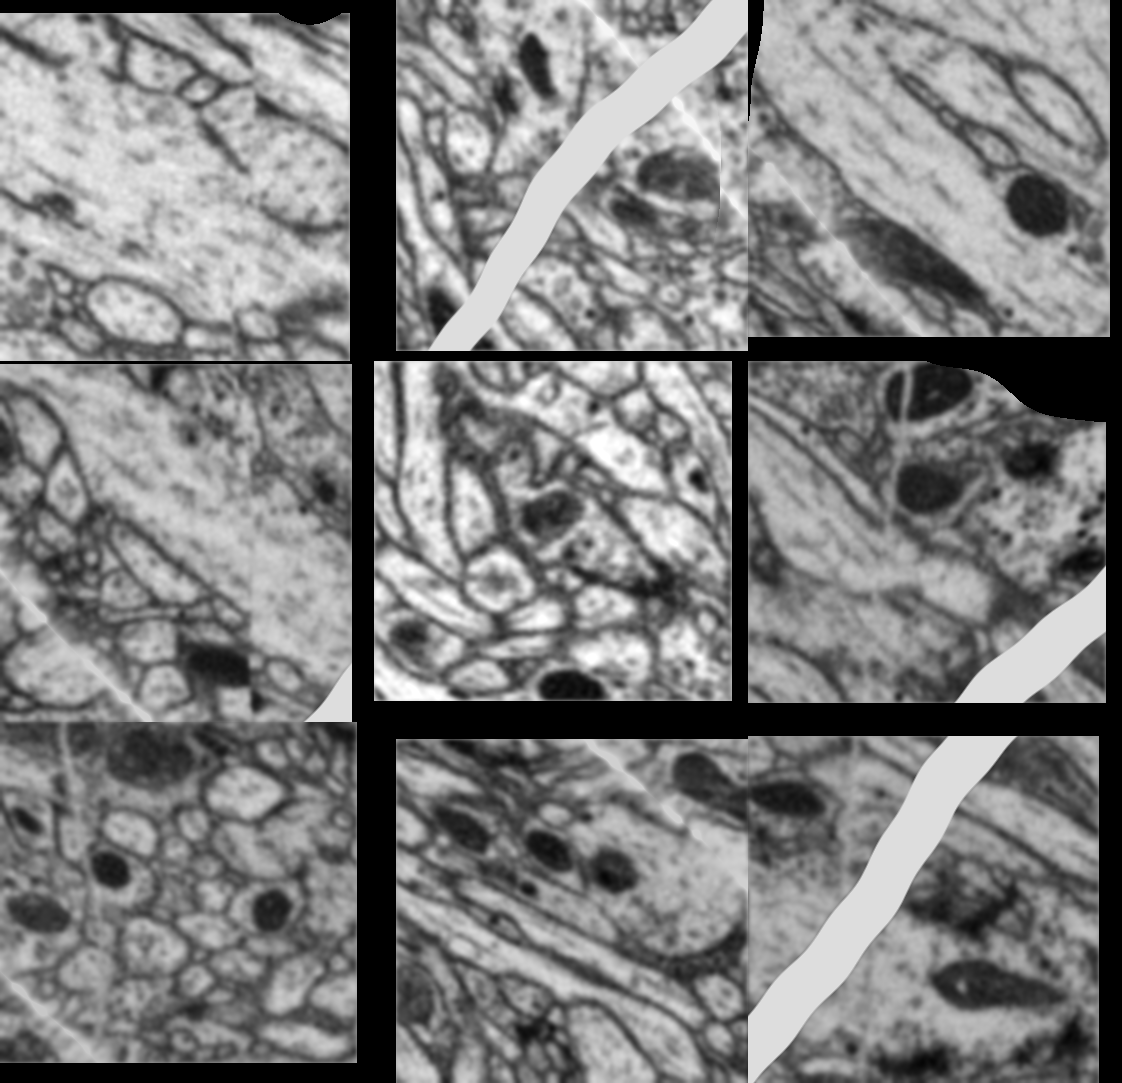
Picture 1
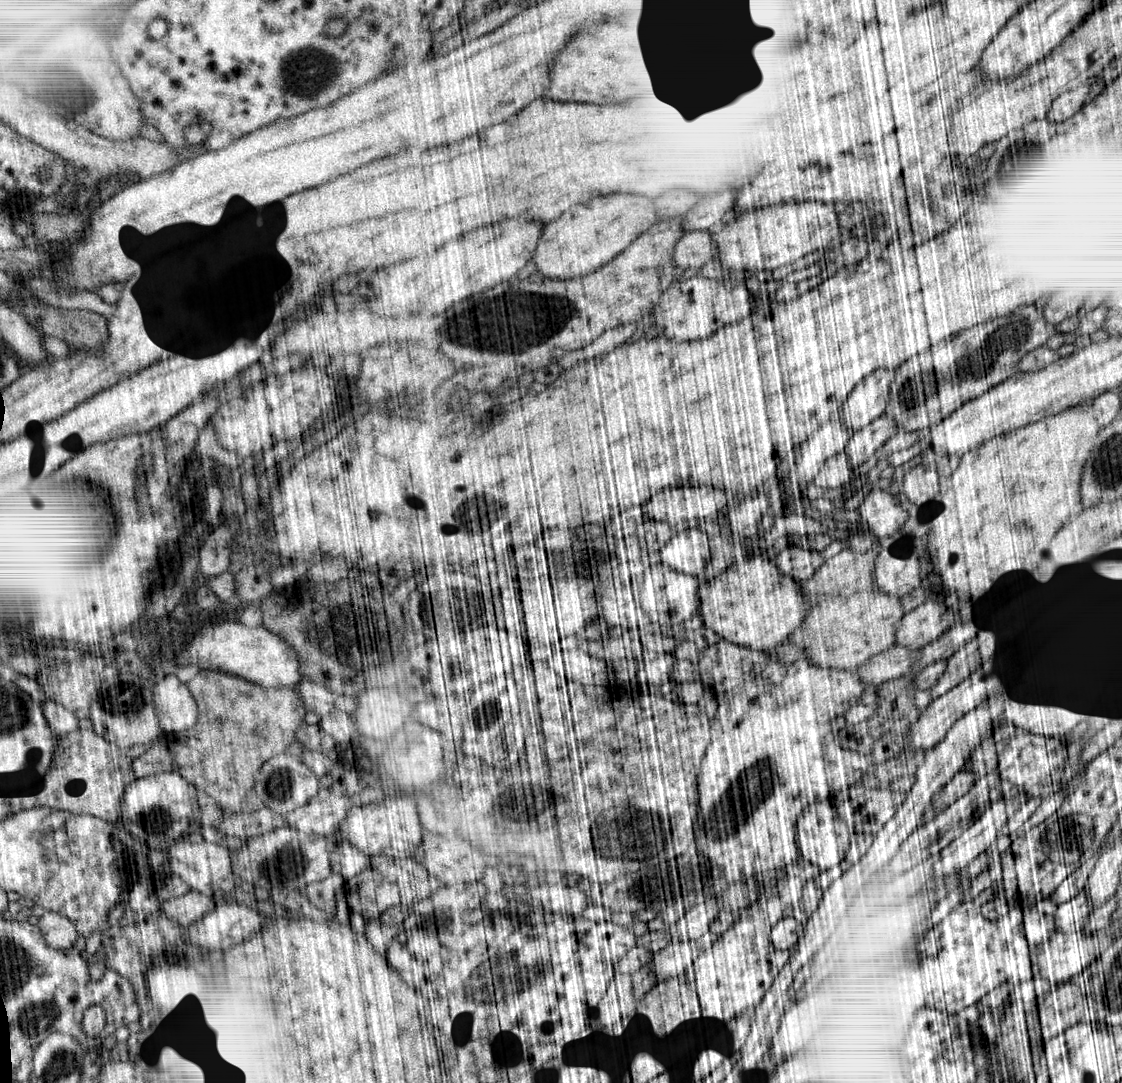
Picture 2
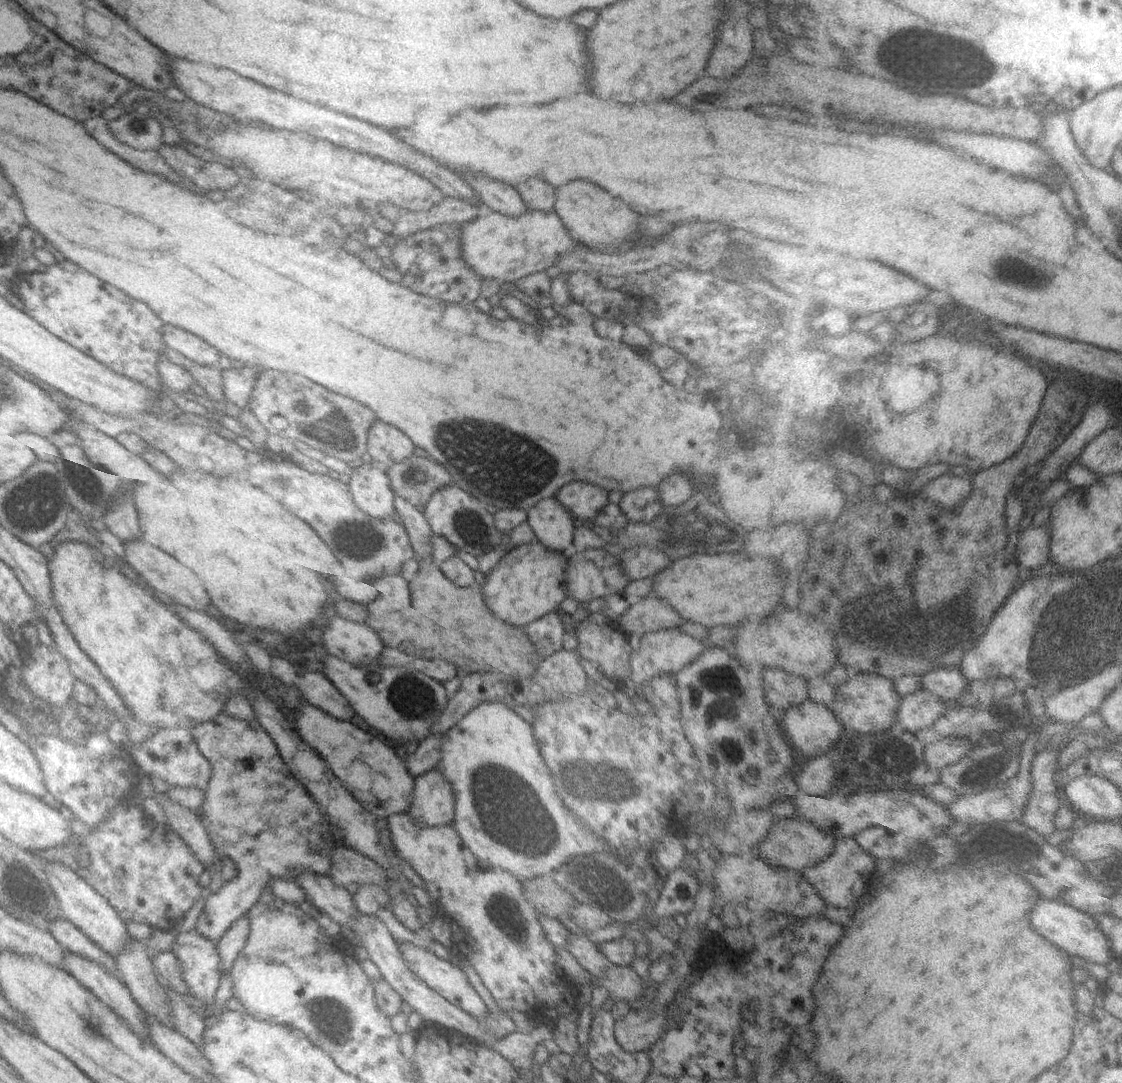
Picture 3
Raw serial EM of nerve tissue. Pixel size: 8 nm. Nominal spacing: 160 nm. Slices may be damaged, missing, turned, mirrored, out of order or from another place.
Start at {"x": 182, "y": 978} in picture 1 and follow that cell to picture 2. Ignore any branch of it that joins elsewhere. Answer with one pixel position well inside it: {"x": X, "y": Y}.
{"x": 346, "y": 861}

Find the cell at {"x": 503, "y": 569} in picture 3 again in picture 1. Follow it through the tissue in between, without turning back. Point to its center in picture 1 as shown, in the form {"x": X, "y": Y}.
{"x": 63, "y": 665}

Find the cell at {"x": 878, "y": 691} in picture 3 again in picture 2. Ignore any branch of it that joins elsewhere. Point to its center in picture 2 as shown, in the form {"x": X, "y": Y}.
{"x": 380, "y": 712}

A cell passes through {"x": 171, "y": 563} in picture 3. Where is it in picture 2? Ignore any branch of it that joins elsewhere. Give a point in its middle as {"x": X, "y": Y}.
{"x": 1098, "y": 526}

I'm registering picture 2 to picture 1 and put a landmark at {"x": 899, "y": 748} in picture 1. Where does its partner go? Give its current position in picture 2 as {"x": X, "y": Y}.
{"x": 370, "y": 271}

